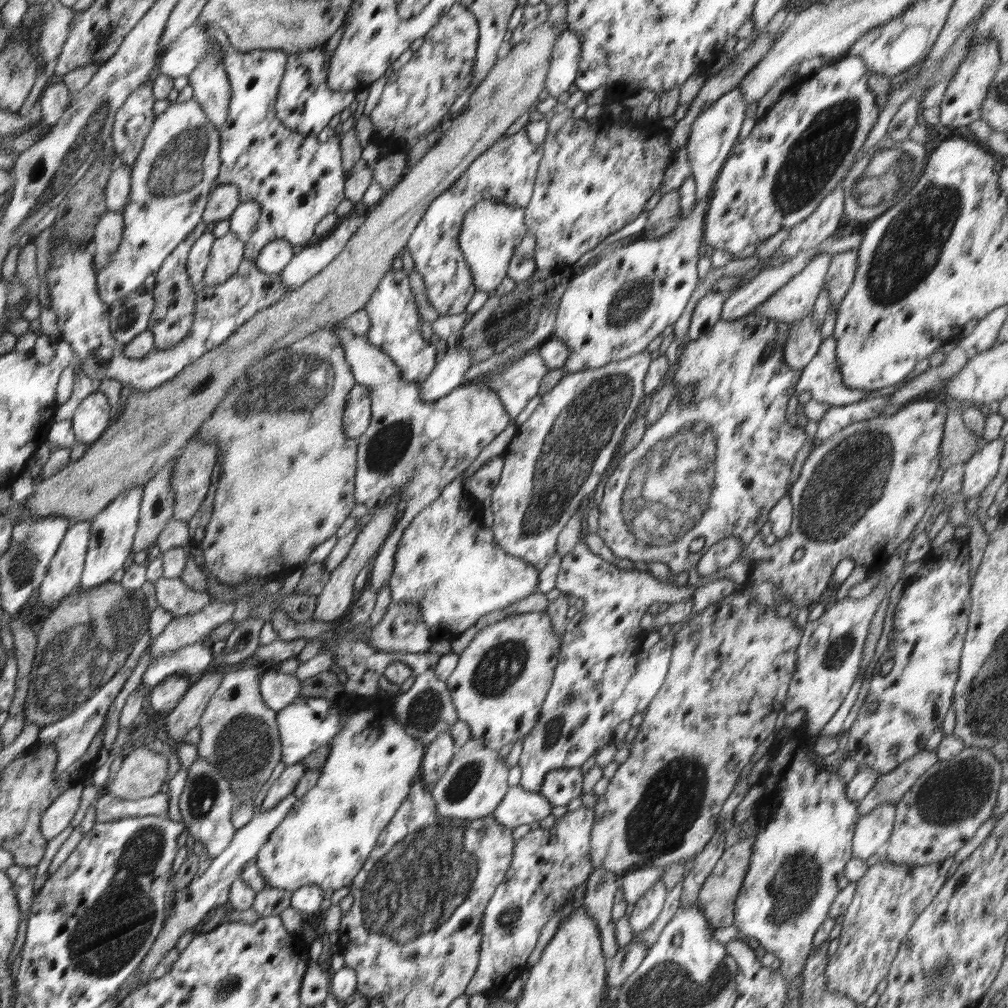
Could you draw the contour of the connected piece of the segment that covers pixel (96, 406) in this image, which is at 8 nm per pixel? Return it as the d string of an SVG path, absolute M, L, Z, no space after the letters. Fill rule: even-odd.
M89 394L72 416L72 427L78 443L96 442L114 422L106 394Z

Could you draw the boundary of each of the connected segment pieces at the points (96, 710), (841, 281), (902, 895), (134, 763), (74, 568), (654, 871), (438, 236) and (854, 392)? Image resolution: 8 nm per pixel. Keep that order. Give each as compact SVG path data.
M146 631L144 636L133 646L132 652L128 655L126 662L122 668L106 683L98 692L89 698L82 706L78 707L72 715L68 715L65 719L58 720L57 723L52 723L41 727L38 734L38 741L45 741L47 744L54 745L57 750L57 774L60 775L67 769L84 758L84 753L90 748L91 742L94 740L100 727L104 725L106 714L111 705L111 702L116 698L117 694L122 690L124 683L132 674L132 671L138 664L138 660L148 646L150 640L149 632Z
M850 249L833 255L828 266L826 277L824 278L824 287L828 287L831 310L838 316L840 304L844 300L854 278L856 278L856 270L858 268L857 249Z
M886 846L878 850L879 858L876 863L866 869L864 876L857 880L854 899L844 914L844 920L839 934L836 953L829 956L825 977L827 990L841 992L855 1000L857 1004L864 1004L876 986L888 974L891 962L898 952L900 943L910 930L918 915L932 903L940 888L947 879L946 874L954 864L954 857L949 856L944 862L932 862L926 865L894 864L885 855Z
M139 747L130 752L121 763L116 777L106 789L110 796L126 800L139 800L156 795L164 784L168 772L164 754L153 752L148 747Z
M91 521L74 522L67 528L39 586L38 602L41 606L55 607L63 598L78 590L90 529Z
M646 866L636 871L628 871L622 874L622 895L624 901L632 904L638 903L646 891L656 884L656 880L662 878L663 868Z
M524 127L510 137L498 139L470 164L448 190L429 204L422 220L419 220L418 226L410 235L407 247L416 272L424 279L426 298L440 317L464 313L477 291L458 244L464 215L475 204L486 199L525 208L533 193L536 171L542 155L543 145L530 142L527 128Z
M830 336L823 340L818 353L803 368L796 385L796 395L810 392L812 399L831 406L858 404L864 398L864 390L848 388L842 380L835 361L836 340Z

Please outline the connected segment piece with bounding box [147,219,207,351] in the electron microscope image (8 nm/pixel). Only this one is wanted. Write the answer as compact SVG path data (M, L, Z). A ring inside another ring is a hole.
M201 219L198 226L165 258L162 267L155 273L156 285L152 293L154 309L147 329L154 335L156 350L170 350L176 344L180 344L182 338L186 338L186 334L190 332L189 328L194 324L197 292L188 281L190 277L188 277L186 261L192 244L204 233L206 226L204 219Z

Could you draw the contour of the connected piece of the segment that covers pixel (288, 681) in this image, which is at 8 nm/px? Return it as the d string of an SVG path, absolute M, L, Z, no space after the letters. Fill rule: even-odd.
M275 667L264 668L259 682L262 700L278 712L300 696L301 682L293 674L281 673Z

